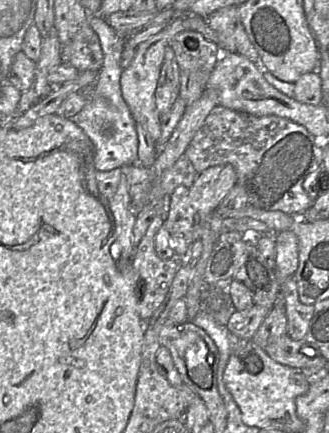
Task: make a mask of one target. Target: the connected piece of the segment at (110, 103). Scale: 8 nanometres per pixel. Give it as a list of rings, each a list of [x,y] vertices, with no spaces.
[[[92,16],[91,26],[100,36],[103,46],[103,64],[93,88],[84,88],[79,91],[88,95],[88,102],[81,112],[70,118],[79,126],[91,140],[94,149],[94,167],[97,171],[111,171],[118,167],[138,161],[138,135],[136,122],[125,102],[120,79],[124,71],[120,64],[120,56],[123,50],[123,41],[118,34],[109,27],[103,16]]]

